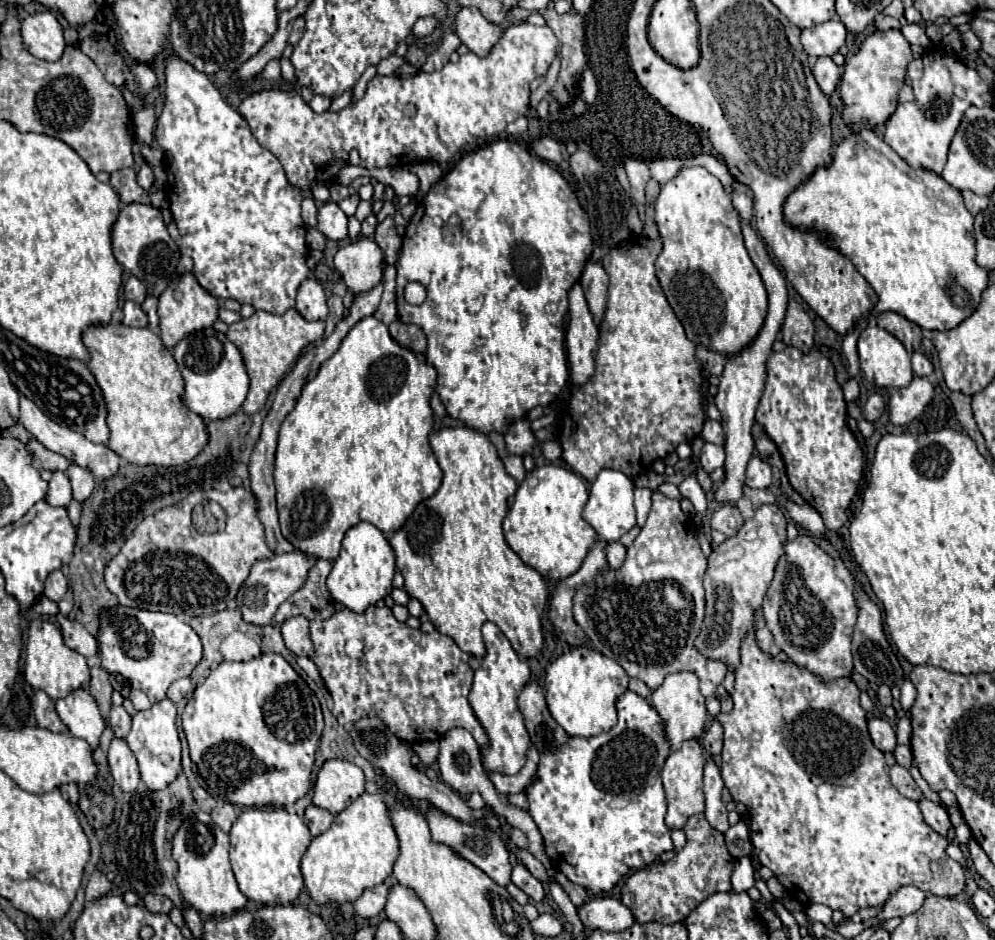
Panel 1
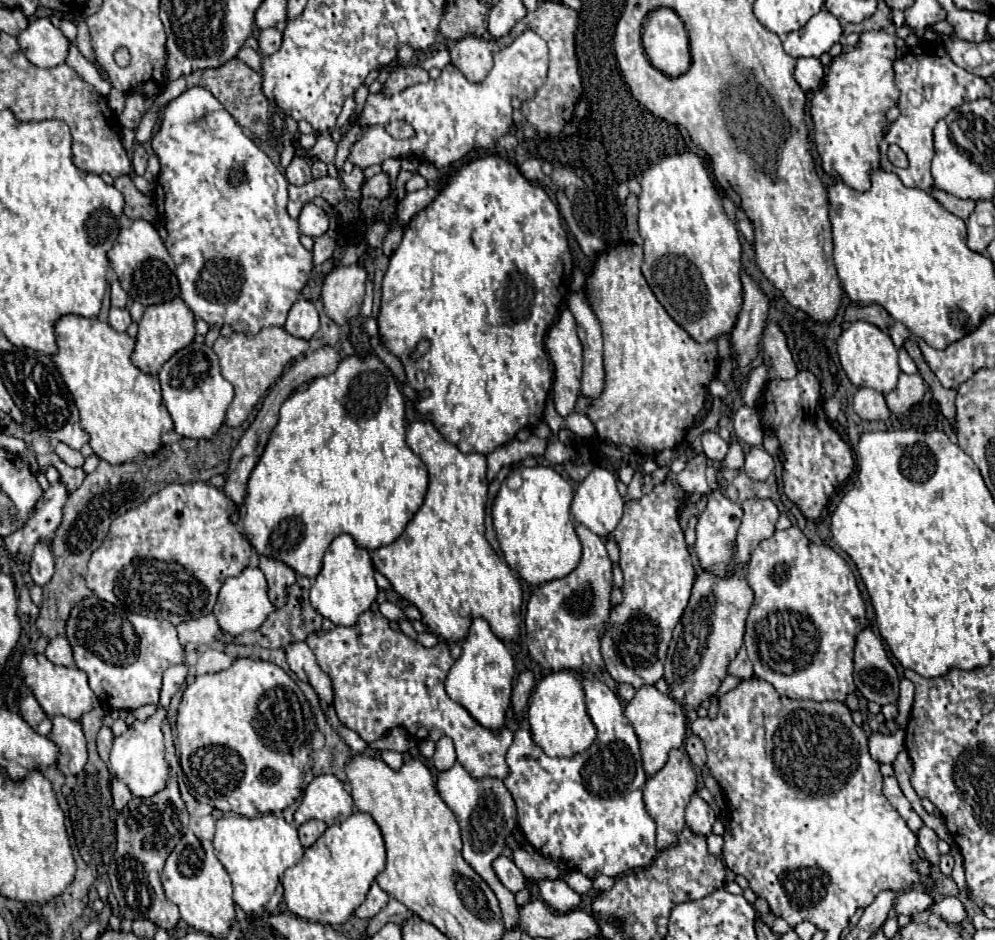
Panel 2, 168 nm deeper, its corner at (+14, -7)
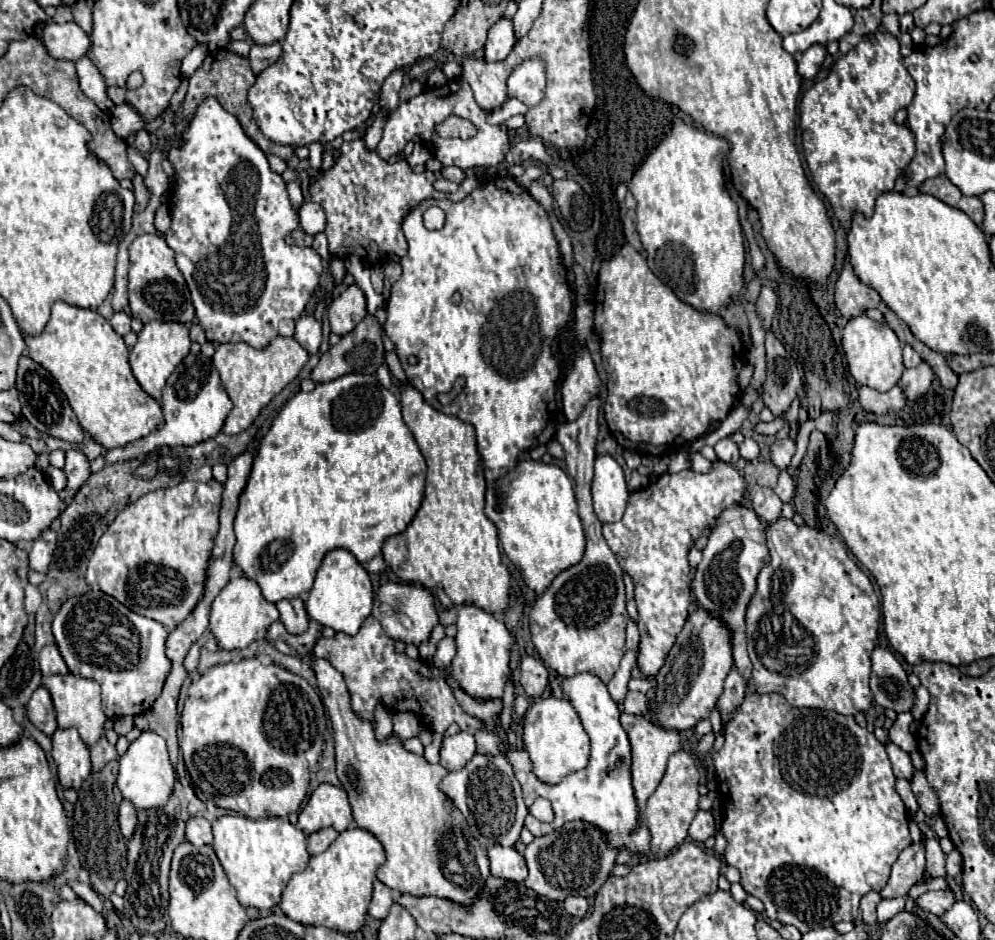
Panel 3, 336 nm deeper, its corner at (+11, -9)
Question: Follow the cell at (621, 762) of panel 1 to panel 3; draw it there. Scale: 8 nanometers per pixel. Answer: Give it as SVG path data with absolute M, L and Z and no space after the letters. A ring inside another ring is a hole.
M576 674L572 678L556 678L552 682L550 692L554 692L554 696L564 696L566 700L572 700L572 706L576 708L576 712L582 720L582 726L586 726L586 732L590 736L592 754L590 754L590 762L586 768L582 768L570 776L564 776L558 784L546 784L540 778L536 778L536 774L532 770L532 760L524 748L514 748L508 752L516 780L522 786L526 806L530 808L532 802L538 796L542 796L552 802L552 810L554 810L552 822L540 822L532 814L528 814L524 826L536 838L540 838L540 836L546 836L546 834L562 828L566 822L584 820L604 832L604 840L610 848L628 850L632 856L646 856L650 852L652 836L640 816L638 802L634 796L632 772L630 772L632 746L630 746L628 734L624 732L624 728L620 724L618 704L608 694L606 684L592 674Z

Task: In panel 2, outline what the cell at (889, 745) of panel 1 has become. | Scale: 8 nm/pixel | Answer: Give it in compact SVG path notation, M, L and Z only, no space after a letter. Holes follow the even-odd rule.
M897 730L895 734L889 734L889 736L883 736L883 734L871 734L869 736L869 750L871 750L871 756L881 762L881 764L893 764L897 754L901 750L905 750L905 744L903 744L903 738L905 738L905 732L903 730Z

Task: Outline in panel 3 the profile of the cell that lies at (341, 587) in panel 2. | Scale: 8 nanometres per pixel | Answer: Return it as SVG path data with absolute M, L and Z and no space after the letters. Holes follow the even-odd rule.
M334 548L326 552L316 582L310 590L310 596L306 600L306 612L310 618L320 622L322 626L330 626L336 632L344 634L356 634L360 624L370 616L374 604L374 588L368 572L364 566L352 556L352 552L344 548Z

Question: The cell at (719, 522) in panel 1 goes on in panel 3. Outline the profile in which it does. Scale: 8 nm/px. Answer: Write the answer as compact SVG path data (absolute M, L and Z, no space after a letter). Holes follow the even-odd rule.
M734 504L724 508L722 514L716 518L712 532L708 536L708 544L702 550L702 562L698 564L694 582L692 582L698 604L702 608L708 608L732 630L734 666L740 668L746 680L750 680L752 664L750 664L750 658L746 652L746 640L744 640L744 612L756 588L756 576L766 562L768 562L768 548L766 548L764 526L760 524L752 508Z

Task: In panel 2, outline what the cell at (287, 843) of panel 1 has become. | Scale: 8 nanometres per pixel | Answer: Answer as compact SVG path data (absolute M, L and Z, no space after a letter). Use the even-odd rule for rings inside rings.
M263 814L257 818L225 816L217 820L213 838L215 856L227 870L233 882L235 904L253 914L273 912L283 900L281 876L287 868L295 866L303 858L303 846L297 838L297 828L287 824L283 816Z

